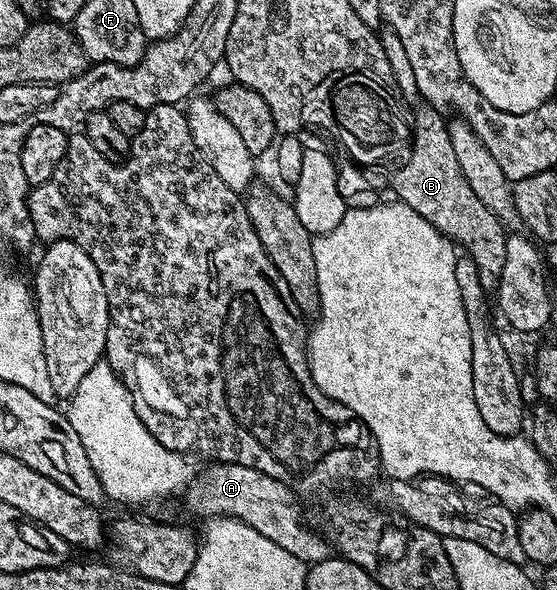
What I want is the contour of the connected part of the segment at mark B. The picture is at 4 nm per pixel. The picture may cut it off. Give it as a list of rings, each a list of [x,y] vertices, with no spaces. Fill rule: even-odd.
[[[421,102],[416,105],[411,119],[413,149],[404,164],[394,171],[397,173],[391,178],[391,185],[399,192],[400,203],[411,206],[413,212],[427,218],[431,226],[464,249],[475,262],[482,286],[486,290],[492,289],[503,274],[503,262],[507,258],[506,225],[491,210],[487,210],[483,202],[479,202],[479,194],[475,194],[467,178],[463,178],[463,170],[459,170],[455,150],[451,147],[446,113]]]

